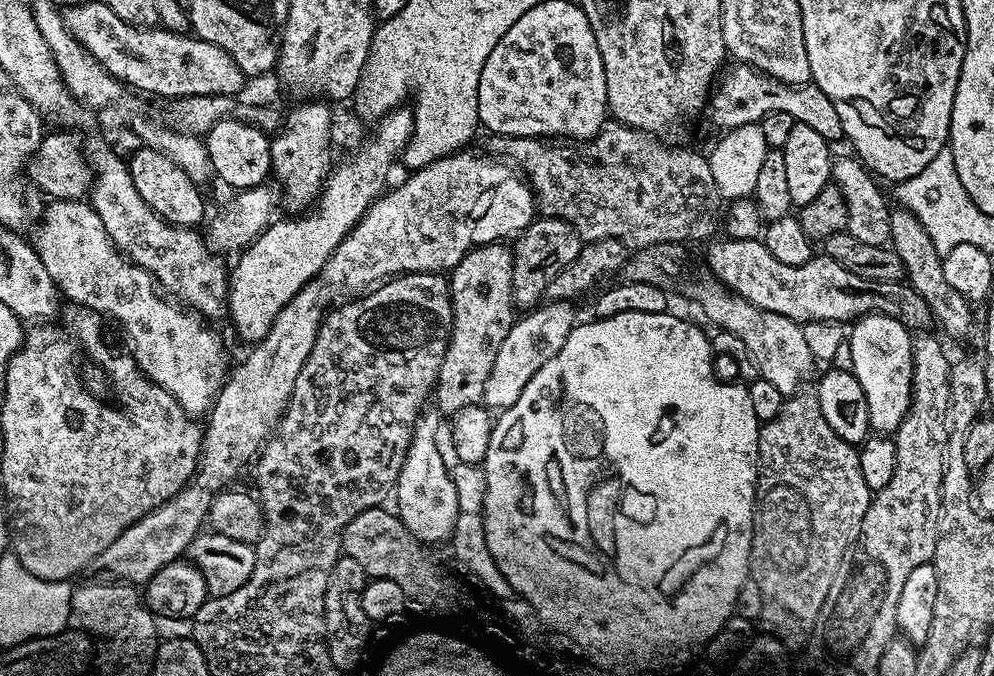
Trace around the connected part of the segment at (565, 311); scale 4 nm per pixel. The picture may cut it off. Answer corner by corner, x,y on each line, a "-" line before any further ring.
572,300
544,302
533,307
527,313
529,316
521,315
513,323
510,334
502,338
498,358
494,358
492,373
486,382
483,403
489,409
503,410
514,406
522,390
526,390
526,382
530,382
530,378
534,378
534,374
538,374
538,370
542,370
542,366
546,366
546,362
550,362
554,354
558,354
558,350
562,350
566,338
578,323
578,317
572,306
574,306

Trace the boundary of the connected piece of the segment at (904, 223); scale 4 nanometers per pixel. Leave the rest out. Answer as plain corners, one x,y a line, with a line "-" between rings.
892,210
890,216
890,246
898,254
898,258
904,267
904,275
907,284
921,296
926,306
932,311
933,321
948,336
964,336
972,328
973,305
954,286
946,282
942,275
942,262
944,257
930,242
930,234
926,234
926,226
914,218
914,214
903,210

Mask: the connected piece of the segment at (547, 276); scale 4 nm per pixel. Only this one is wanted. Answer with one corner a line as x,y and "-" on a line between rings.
540,216
517,235
515,242
512,246
512,289
517,305
530,308
545,297
549,281
580,253
582,237
566,220
555,216

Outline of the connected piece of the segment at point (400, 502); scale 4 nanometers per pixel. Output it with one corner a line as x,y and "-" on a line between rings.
425,411
416,421
400,474
394,481
397,504
395,507
398,509
400,520
417,536
428,542
447,541
455,528
455,519
458,518
458,493
452,481
450,464
444,461
440,444
436,441
436,427
439,426
441,417
435,411
432,412

